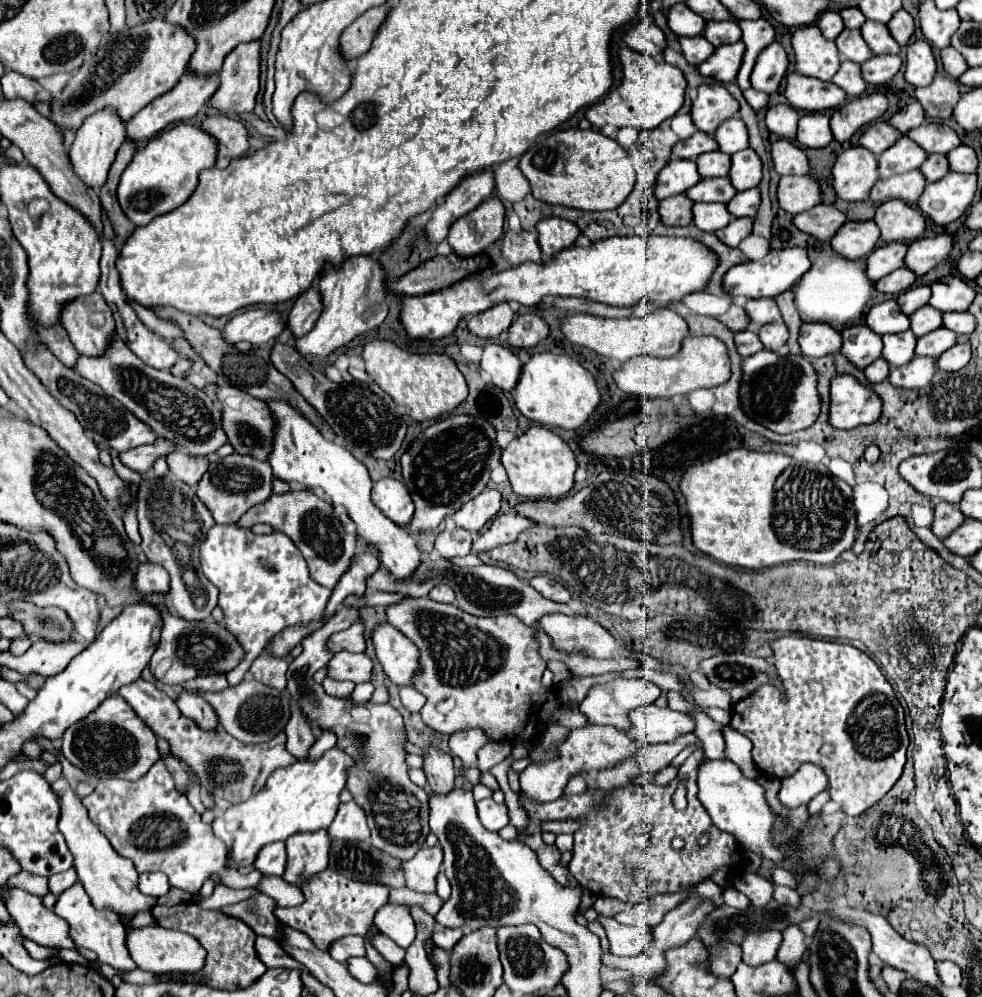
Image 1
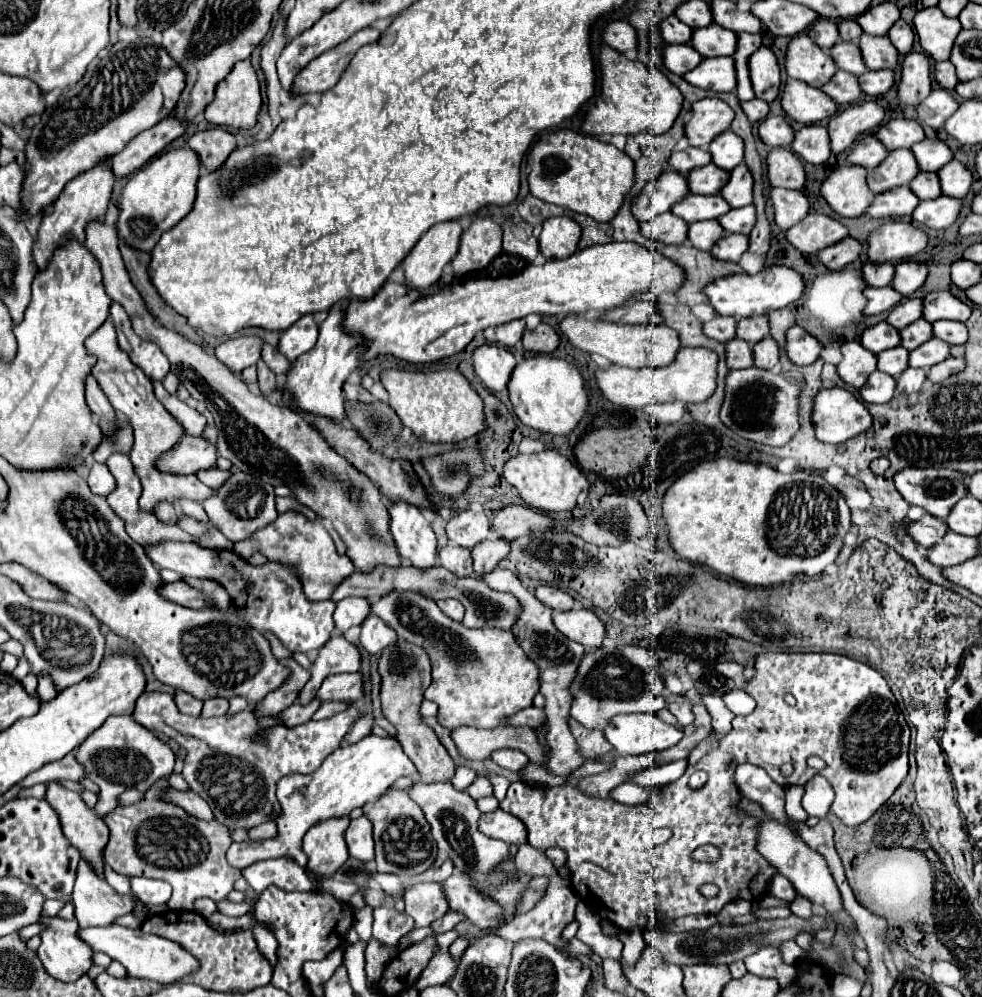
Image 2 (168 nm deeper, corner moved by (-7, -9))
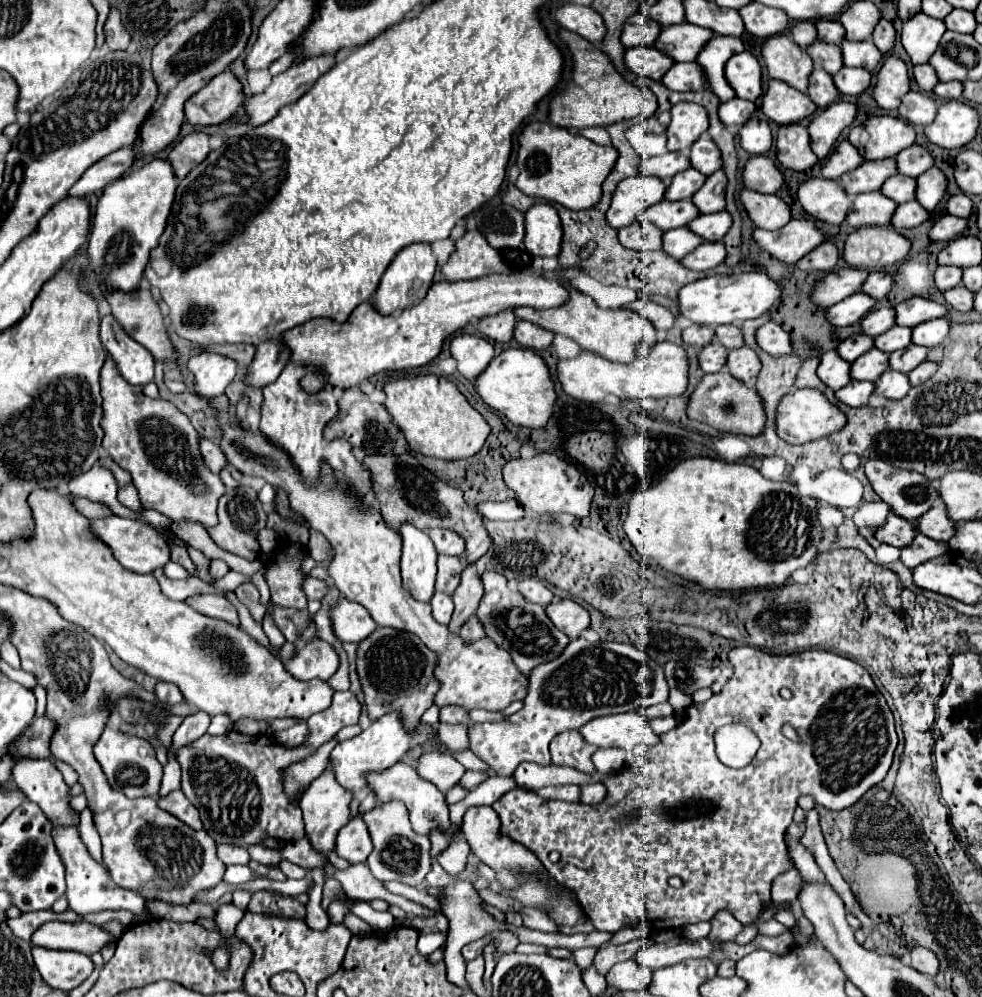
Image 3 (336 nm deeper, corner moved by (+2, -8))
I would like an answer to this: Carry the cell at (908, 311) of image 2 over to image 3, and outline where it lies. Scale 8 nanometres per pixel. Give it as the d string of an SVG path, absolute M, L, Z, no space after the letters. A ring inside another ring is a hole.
M892 307L874 309L862 319L862 331L872 337L878 337L880 333L888 331L894 325L896 325L896 311Z

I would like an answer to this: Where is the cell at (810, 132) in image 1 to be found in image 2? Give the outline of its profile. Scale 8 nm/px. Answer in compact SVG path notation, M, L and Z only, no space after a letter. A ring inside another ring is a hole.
M811 124L811 126L803 126L793 142L791 142L791 150L803 158L809 164L823 164L829 156L831 156L831 148L829 148L829 134L823 126L819 124Z

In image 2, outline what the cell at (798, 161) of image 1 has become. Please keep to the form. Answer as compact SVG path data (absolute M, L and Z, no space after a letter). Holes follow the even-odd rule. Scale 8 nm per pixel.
M773 148L767 154L767 180L771 186L799 190L805 184L803 164L791 150Z

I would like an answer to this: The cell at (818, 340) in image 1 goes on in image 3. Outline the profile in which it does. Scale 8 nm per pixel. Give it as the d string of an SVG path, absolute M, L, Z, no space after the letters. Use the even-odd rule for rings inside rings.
M768 321L766 325L762 325L756 333L756 341L758 345L770 353L770 355L790 355L794 353L794 347L792 347L792 339L790 335L774 321Z

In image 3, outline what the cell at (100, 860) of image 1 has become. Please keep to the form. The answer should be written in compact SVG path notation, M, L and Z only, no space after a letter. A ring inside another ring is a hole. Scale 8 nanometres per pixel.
M22 759L14 767L14 783L30 801L34 801L44 815L50 819L54 827L78 827L78 813L70 807L70 787L64 783L60 771L48 761L32 761L32 759Z

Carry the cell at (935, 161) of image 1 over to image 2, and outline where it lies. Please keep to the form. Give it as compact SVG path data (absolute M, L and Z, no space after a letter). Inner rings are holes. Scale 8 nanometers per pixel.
M919 172L911 184L909 184L911 192L919 198L919 200L933 200L933 198L939 198L941 196L941 190L939 190L939 180L937 180L937 174L933 172Z

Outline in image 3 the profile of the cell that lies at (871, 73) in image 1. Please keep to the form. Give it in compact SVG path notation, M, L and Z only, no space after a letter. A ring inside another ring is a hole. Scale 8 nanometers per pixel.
M842 67L838 71L838 75L834 75L834 83L844 95L860 95L860 93L864 93L870 87L870 81L872 81L872 75L866 69Z

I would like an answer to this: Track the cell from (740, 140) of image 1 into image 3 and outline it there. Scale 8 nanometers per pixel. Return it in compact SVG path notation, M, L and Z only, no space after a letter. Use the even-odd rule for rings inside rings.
M702 135L692 145L690 163L692 163L692 167L702 171L704 175L712 175L714 171L722 169L722 151L718 149L718 145L710 137Z

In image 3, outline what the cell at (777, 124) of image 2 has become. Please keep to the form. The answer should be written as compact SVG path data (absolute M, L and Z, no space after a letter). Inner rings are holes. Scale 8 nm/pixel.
M752 117L750 121L746 121L742 125L742 129L740 129L740 145L748 153L762 155L772 147L772 143L774 143L774 137L772 137L768 121Z

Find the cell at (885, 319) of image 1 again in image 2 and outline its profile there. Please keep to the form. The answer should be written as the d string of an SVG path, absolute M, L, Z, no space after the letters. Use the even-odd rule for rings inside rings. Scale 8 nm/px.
M879 322L877 326L871 326L863 332L861 346L865 350L871 350L873 354L879 354L881 350L895 348L895 346L899 346L899 330L895 330L887 322Z

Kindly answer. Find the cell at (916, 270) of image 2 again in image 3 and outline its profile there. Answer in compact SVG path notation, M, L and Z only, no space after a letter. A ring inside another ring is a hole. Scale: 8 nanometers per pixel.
M872 271L866 279L866 285L862 285L864 293L870 293L874 299L884 299L894 285L894 277L884 271Z

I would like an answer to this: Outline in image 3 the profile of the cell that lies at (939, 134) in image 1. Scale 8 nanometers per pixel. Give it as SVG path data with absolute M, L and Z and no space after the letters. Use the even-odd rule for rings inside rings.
M918 145L902 149L896 155L896 161L898 161L898 173L908 175L908 177L918 177L920 173L934 167L932 155L924 147L918 147Z

